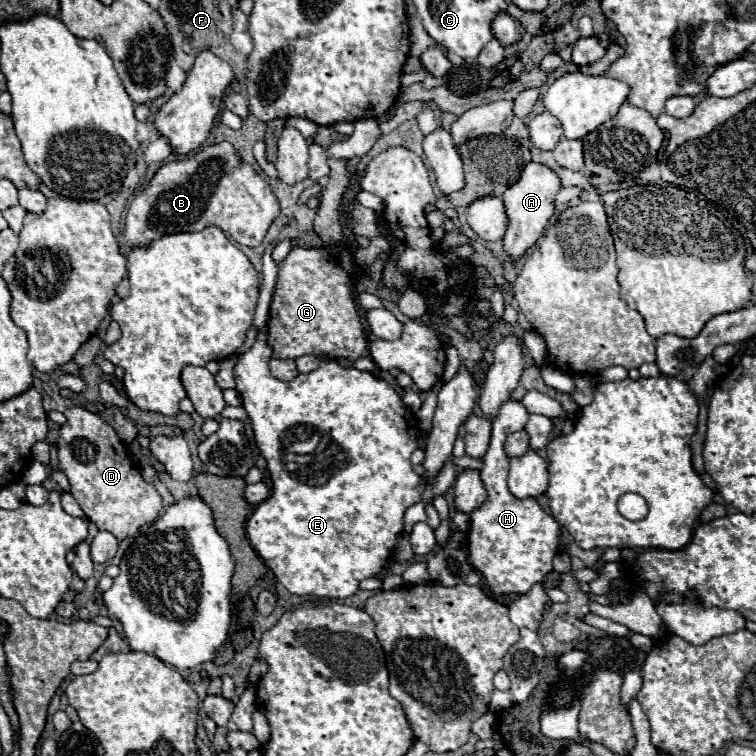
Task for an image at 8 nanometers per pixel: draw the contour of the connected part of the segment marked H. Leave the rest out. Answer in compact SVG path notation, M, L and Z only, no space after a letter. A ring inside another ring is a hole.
M510 398L500 406L500 414L492 422L492 442L484 456L484 468L480 470L488 498L470 514L468 558L496 596L526 594L552 570L552 558L558 552L560 524L546 514L534 498L518 500L506 486L508 456L504 452L504 440L508 434L522 430L528 416L528 410L524 410L524 404L518 400Z

